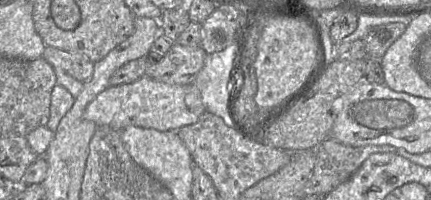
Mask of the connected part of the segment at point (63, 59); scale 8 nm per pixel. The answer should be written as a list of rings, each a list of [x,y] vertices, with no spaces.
[[[46,46],[43,58],[52,67],[63,69],[67,74],[82,83],[87,82],[93,75],[94,63],[82,54]]]

